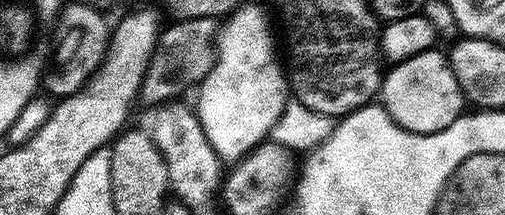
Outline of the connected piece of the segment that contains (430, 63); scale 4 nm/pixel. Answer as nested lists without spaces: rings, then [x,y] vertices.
[[[440,49],[420,51],[414,57],[404,59],[391,68],[392,72],[385,74],[382,79],[382,106],[398,124],[408,131],[415,131],[418,135],[429,135],[435,131],[446,129],[465,110],[466,100],[464,91],[458,85],[458,77],[454,77],[454,69],[449,56]]]

